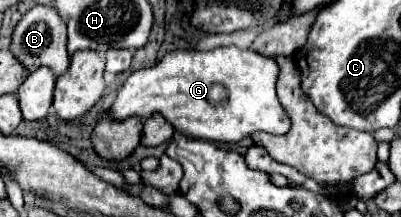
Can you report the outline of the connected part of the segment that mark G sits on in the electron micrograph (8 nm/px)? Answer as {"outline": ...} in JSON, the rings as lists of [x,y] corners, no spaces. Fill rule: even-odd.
{"outline":[[[176,49],[156,65],[134,71],[118,89],[108,117],[124,121],[128,117],[148,119],[158,113],[186,137],[220,143],[236,143],[256,131],[282,135],[288,131],[290,119],[276,97],[276,77],[276,61],[250,49]]]}

